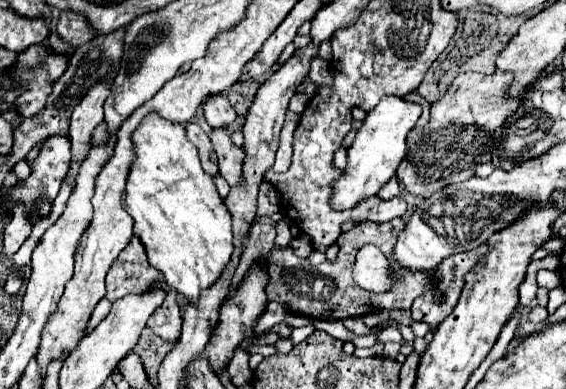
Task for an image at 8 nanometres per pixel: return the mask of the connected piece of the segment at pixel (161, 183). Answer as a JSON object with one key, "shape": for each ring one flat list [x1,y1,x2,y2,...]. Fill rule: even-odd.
{"shape":[[146,115,132,133,132,149,136,159,126,177,122,207,134,219,134,235,142,241,150,265,164,275,168,287,194,303,200,291,210,287,230,261,230,213,212,177,202,169,198,149,186,137,184,125]]}

